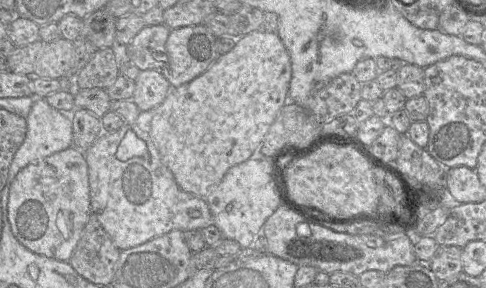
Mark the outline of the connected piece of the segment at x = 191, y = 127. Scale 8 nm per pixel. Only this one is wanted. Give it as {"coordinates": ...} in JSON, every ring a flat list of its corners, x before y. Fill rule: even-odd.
{"coordinates":[[256,30,236,39,234,48,224,55,220,55,210,67,192,81,177,88,172,88,165,100,151,112,150,136,159,151,163,164,170,170,178,187,196,197,206,198,208,194,220,183,226,172,233,166,238,165,257,155,258,149,263,142,270,127,275,121,281,108,288,102,288,90,291,81,291,60,289,53,275,32]]}

